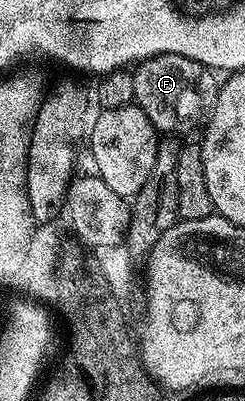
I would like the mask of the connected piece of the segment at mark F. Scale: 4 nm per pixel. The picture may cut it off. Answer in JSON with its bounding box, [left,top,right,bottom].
[132,55,220,133]

